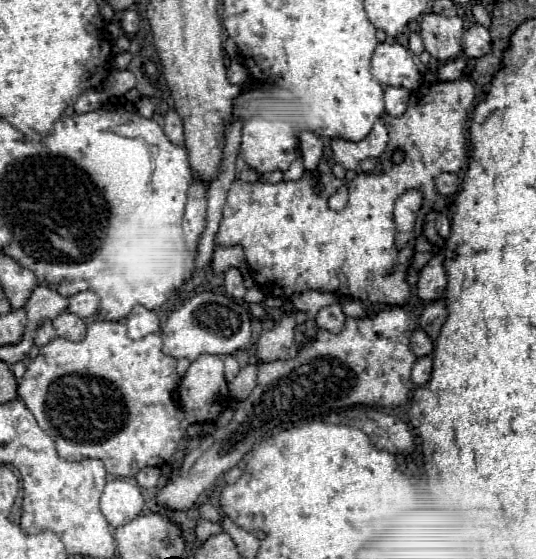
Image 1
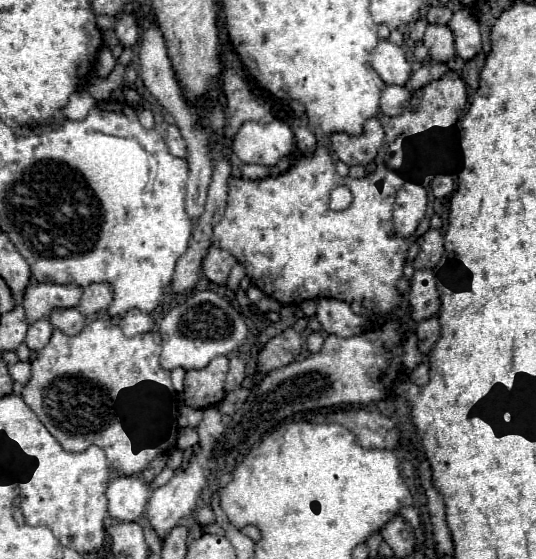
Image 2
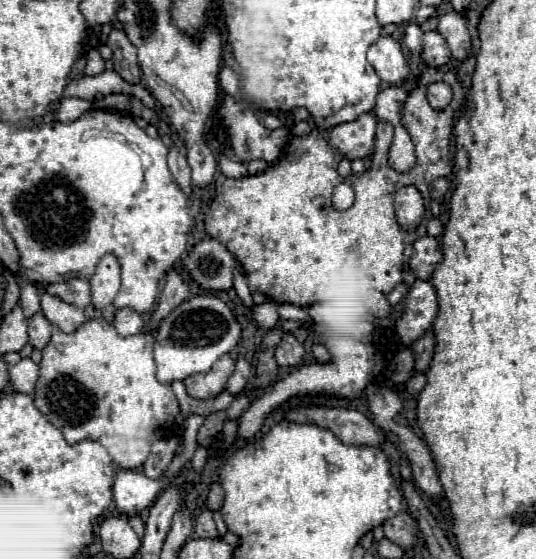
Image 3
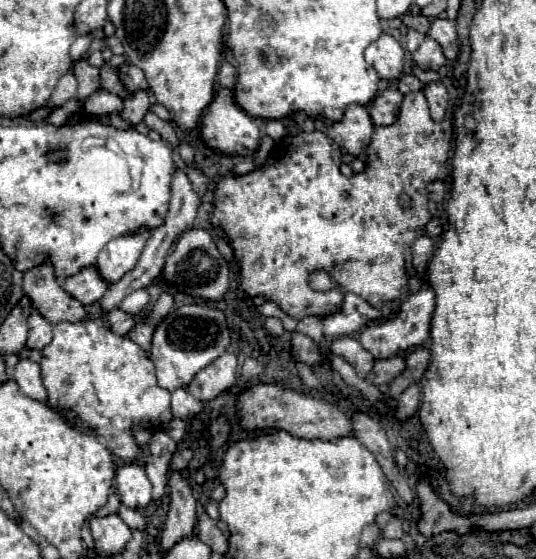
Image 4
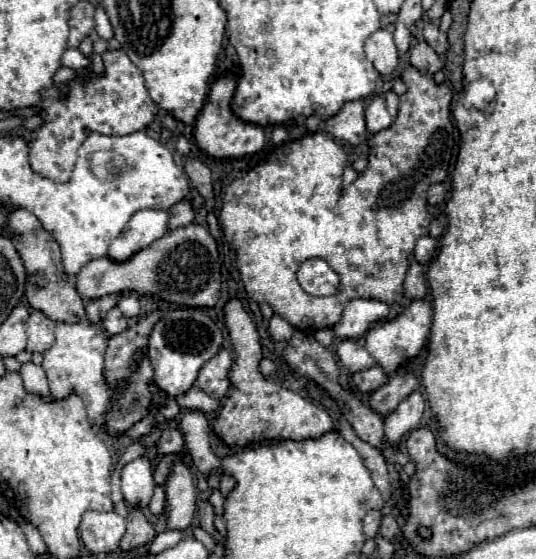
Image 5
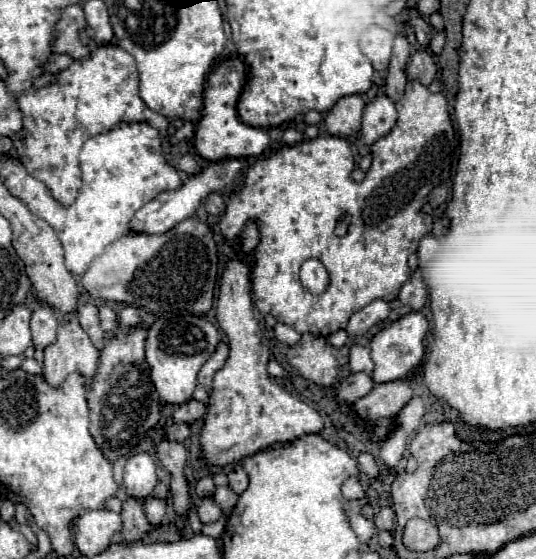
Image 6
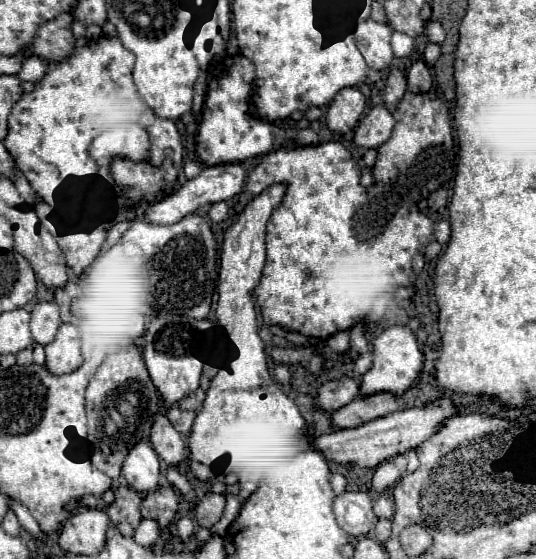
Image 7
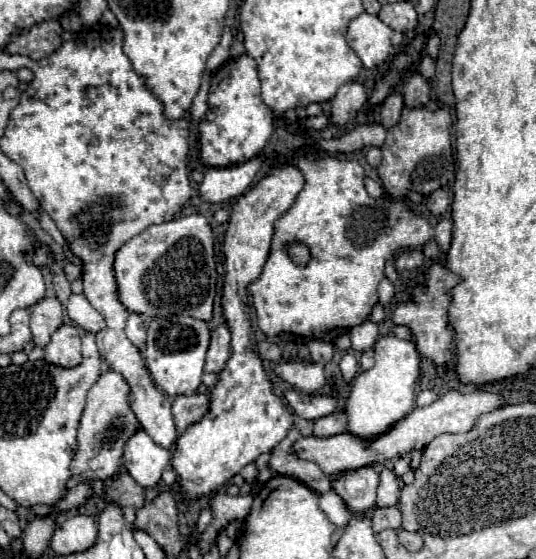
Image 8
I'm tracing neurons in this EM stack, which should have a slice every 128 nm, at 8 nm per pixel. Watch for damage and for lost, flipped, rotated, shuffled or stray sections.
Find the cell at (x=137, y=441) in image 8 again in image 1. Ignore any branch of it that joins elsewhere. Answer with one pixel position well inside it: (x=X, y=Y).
(x=120, y=503)

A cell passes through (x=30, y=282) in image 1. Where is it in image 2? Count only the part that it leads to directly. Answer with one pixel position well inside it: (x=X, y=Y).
(x=10, y=265)

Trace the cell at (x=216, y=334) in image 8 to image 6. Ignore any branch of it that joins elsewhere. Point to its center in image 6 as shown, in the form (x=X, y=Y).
(x=216, y=362)

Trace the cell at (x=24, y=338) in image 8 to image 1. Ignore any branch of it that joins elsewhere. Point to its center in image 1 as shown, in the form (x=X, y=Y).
(x=10, y=329)

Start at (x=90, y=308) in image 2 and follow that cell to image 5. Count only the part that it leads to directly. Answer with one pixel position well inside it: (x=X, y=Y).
(x=147, y=225)

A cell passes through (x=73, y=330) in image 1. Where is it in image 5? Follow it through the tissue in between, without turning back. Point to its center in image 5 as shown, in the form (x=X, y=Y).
(x=48, y=290)

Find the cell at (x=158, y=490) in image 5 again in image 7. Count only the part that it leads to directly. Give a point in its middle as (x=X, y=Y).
(x=148, y=533)

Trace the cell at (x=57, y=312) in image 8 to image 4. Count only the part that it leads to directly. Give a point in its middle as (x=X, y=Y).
(x=40, y=336)

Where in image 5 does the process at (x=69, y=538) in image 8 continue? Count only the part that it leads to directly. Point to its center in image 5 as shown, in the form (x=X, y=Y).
(x=101, y=533)

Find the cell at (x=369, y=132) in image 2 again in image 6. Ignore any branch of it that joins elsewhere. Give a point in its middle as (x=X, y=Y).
(x=344, y=119)

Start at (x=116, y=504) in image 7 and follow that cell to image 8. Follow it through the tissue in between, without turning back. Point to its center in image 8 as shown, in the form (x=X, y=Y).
(x=124, y=490)

